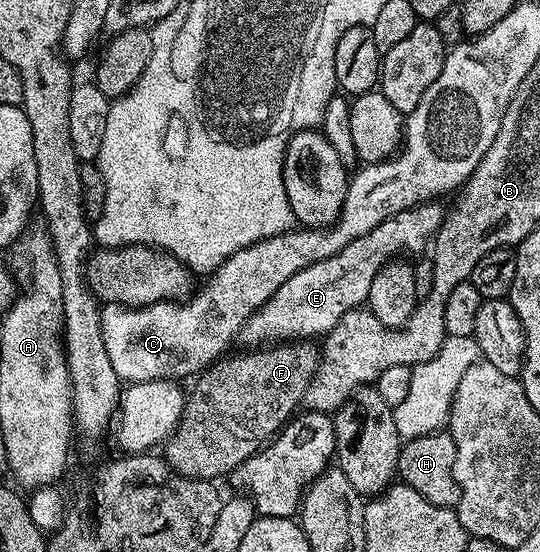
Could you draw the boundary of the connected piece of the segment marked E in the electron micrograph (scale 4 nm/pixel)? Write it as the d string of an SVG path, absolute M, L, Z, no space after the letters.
M434 201L431 203L420 203L417 207L409 207L406 211L400 211L395 213L392 219L384 219L379 225L375 225L375 229L371 229L371 233L363 233L363 237L359 237L355 241L351 241L343 249L339 249L339 253L335 257L327 257L323 261L315 261L310 267L304 267L299 269L299 273L295 273L295 277L287 277L287 281L283 281L283 285L279 285L279 289L273 296L266 301L261 308L259 308L256 313L254 313L249 320L246 321L241 327L241 334L239 336L240 342L245 342L244 345L249 349L257 349L262 345L272 345L278 341L313 341L316 340L316 335L318 337L324 337L329 334L329 330L332 329L342 317L347 314L347 312L354 309L360 308L362 304L368 300L369 294L371 293L371 281L375 281L375 273L379 273L379 269L383 269L385 264L390 262L391 257L396 251L421 251L430 246L431 240L436 236L438 229L441 228L441 222L445 220L447 211L440 202Z

